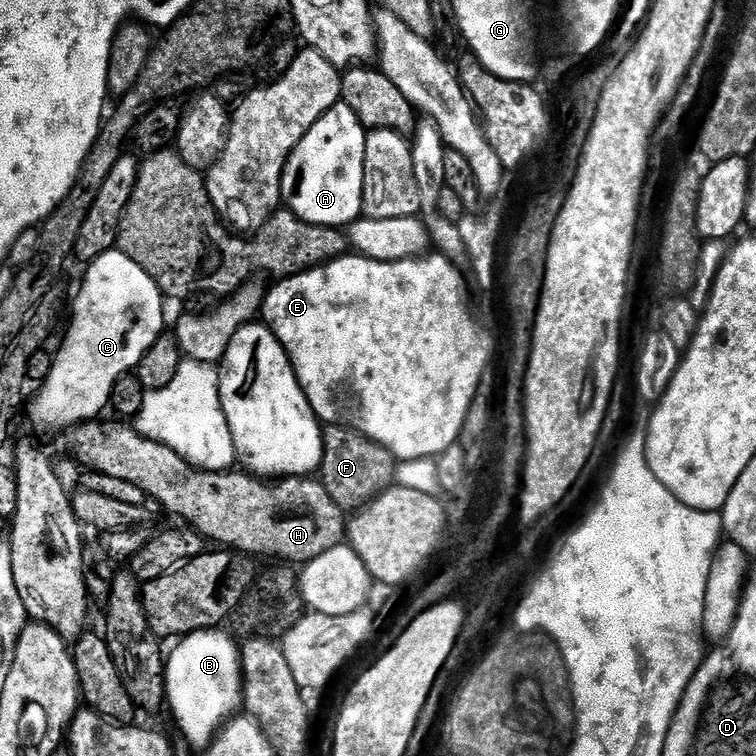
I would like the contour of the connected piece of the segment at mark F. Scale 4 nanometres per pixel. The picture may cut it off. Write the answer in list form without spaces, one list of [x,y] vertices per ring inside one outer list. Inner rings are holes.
[[[330,424],[323,429],[324,453],[318,469],[318,479],[334,502],[345,513],[355,514],[368,507],[382,493],[393,487],[397,461],[381,444],[363,436],[355,428]]]

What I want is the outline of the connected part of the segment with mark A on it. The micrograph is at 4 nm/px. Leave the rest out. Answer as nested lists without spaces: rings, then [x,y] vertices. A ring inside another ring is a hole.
[[[343,102],[336,104],[298,142],[284,167],[283,195],[287,207],[308,224],[343,229],[363,213],[363,160],[369,133]]]

